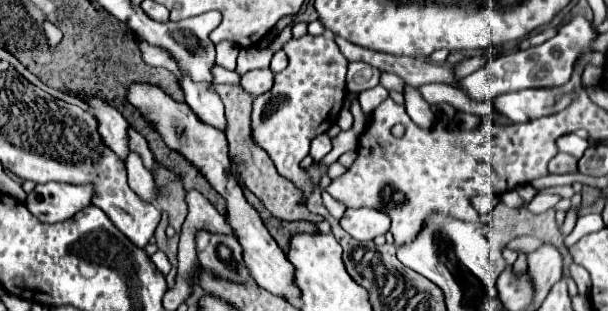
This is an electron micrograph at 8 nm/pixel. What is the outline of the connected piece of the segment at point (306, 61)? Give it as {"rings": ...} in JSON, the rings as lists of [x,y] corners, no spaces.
{"rings":[[[307,33],[299,39],[287,41],[283,51],[289,57],[287,69],[275,75],[271,91],[253,99],[251,135],[253,141],[273,159],[279,175],[289,179],[303,193],[303,203],[307,203],[315,191],[315,183],[311,181],[311,175],[299,167],[299,163],[307,157],[311,139],[327,133],[339,117],[347,95],[345,73],[349,61],[341,55],[329,35],[315,37]]]}

